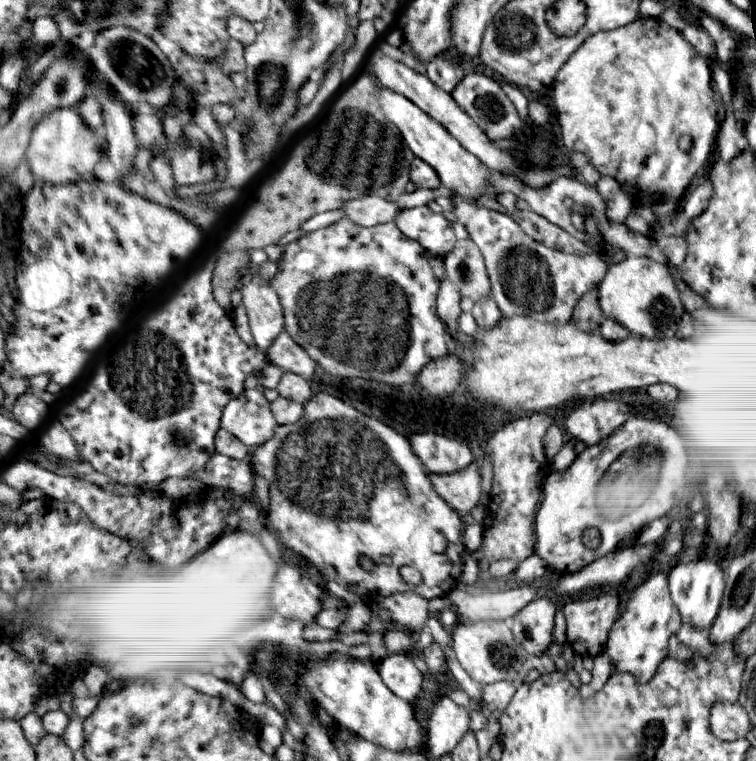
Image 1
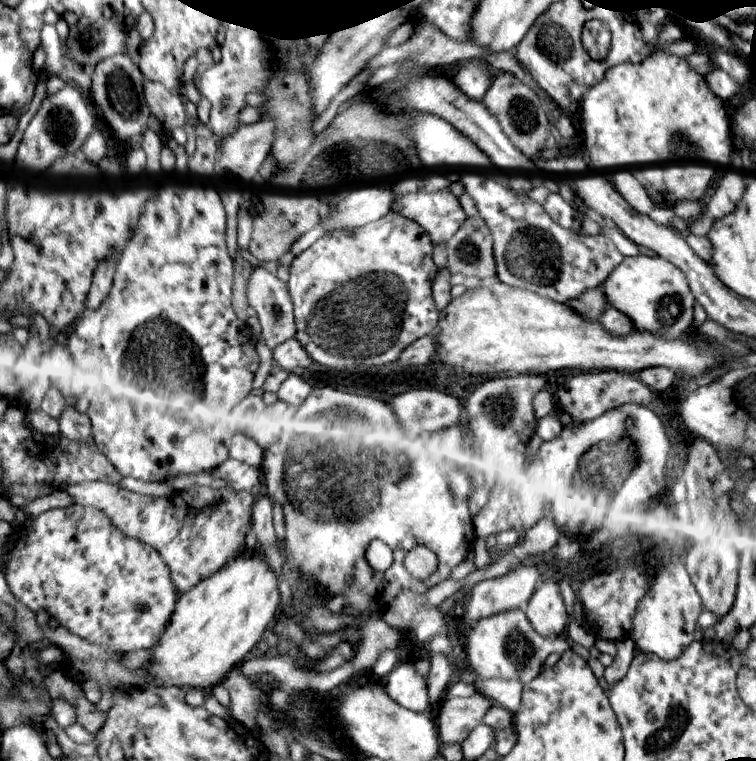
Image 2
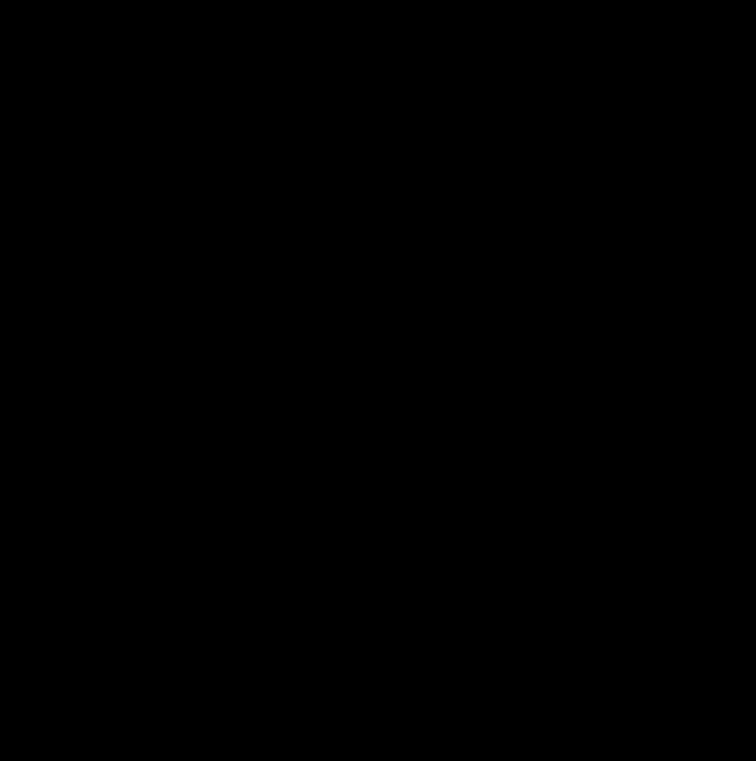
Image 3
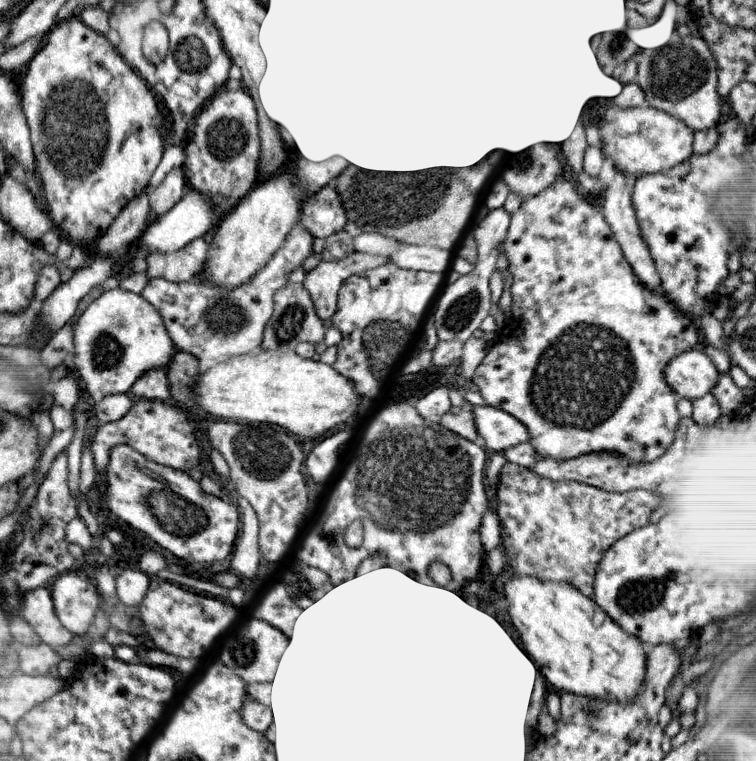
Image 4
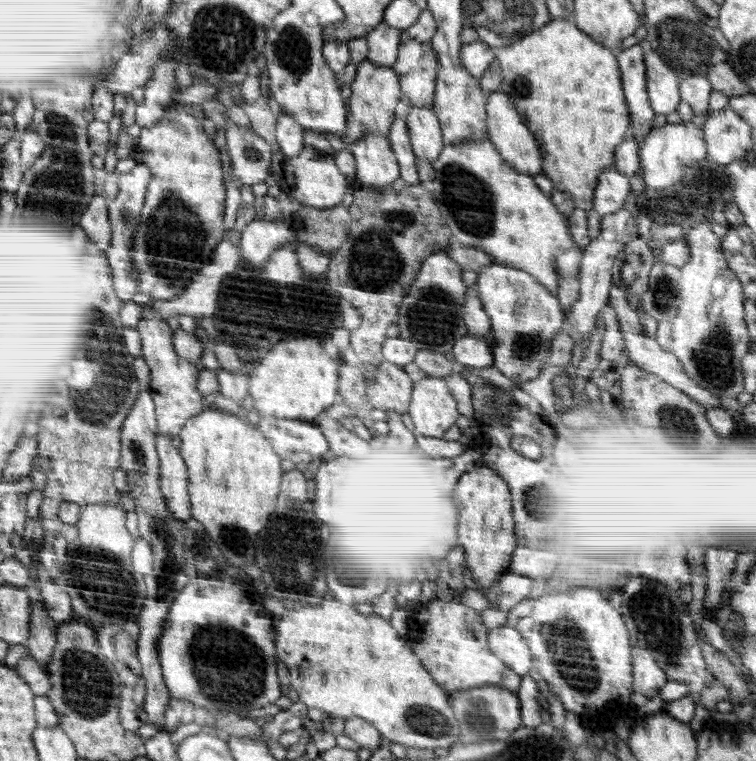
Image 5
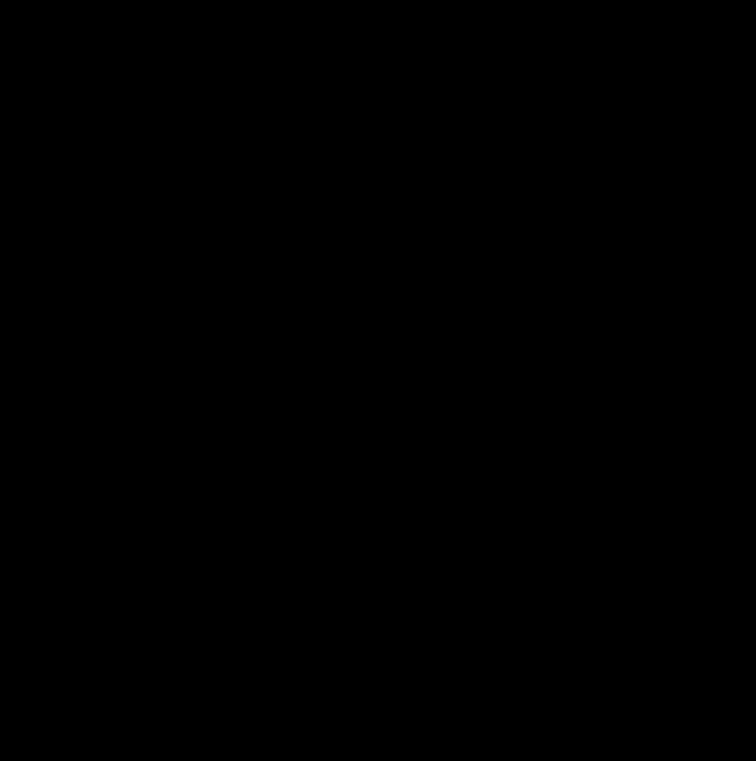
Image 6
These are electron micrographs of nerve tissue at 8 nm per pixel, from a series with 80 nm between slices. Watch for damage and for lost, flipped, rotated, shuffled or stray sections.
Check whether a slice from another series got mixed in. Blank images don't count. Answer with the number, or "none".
5

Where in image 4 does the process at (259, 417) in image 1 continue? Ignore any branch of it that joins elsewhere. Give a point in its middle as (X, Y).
(498, 430)

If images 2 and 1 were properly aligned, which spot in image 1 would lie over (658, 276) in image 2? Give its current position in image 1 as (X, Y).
(641, 285)

